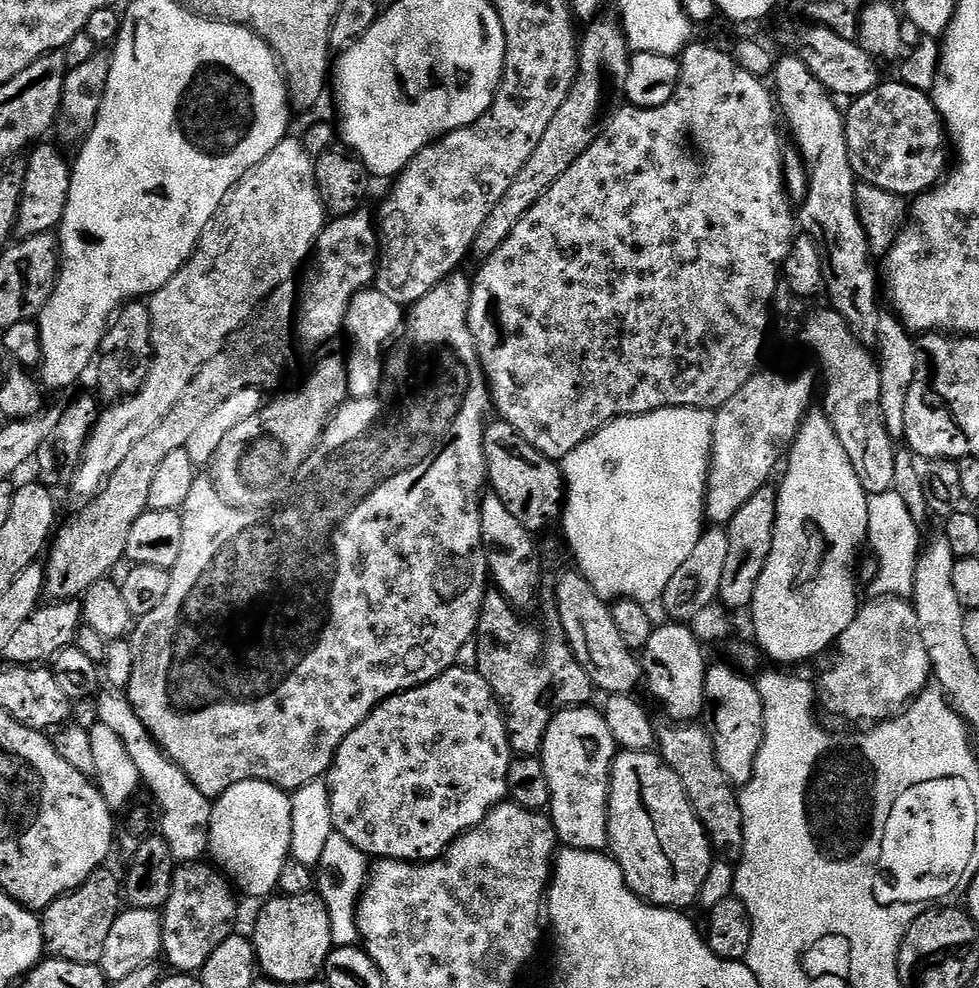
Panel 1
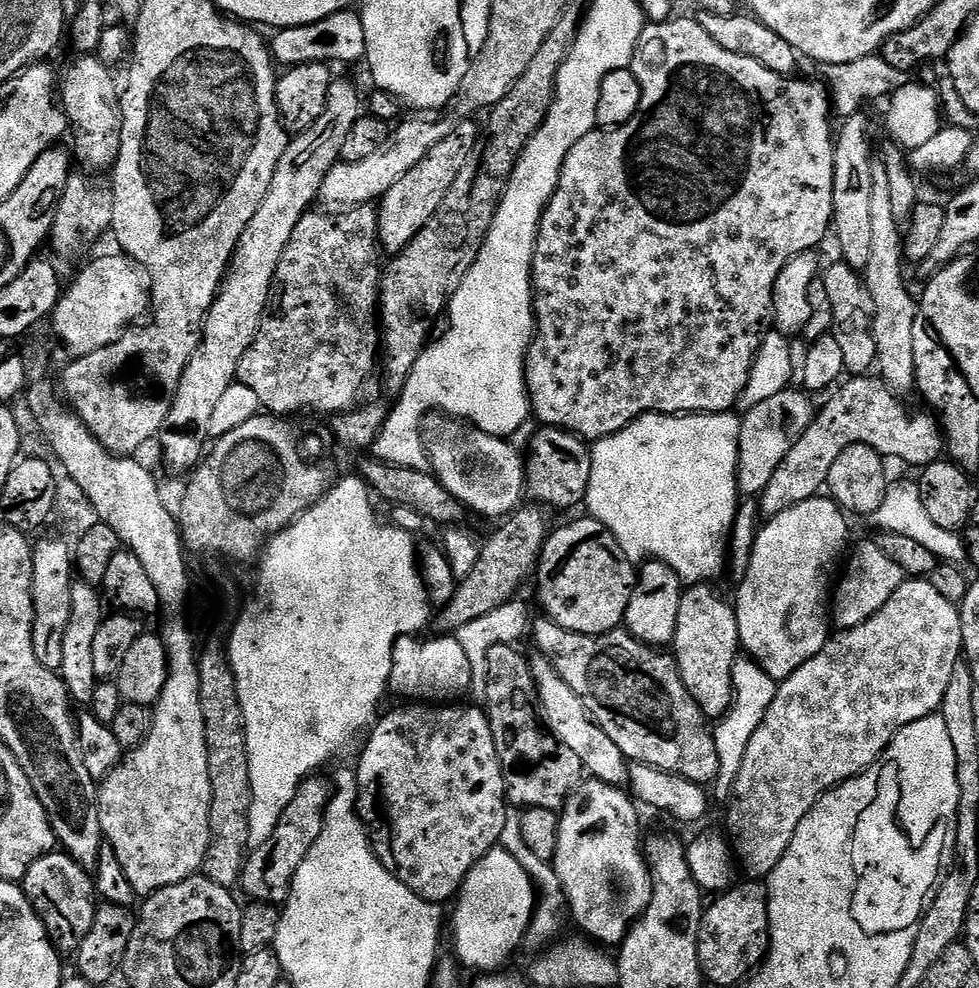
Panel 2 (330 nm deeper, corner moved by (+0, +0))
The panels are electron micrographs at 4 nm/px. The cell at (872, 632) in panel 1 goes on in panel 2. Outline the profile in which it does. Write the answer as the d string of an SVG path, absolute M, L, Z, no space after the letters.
M908 578L874 618L857 628L837 631L810 662L777 687L776 697L746 747L728 804L726 835L739 867L748 875L745 877L767 878L782 862L798 822L825 792L875 764L902 726L941 711L950 676L963 650L959 607L946 602L934 590L931 579Z

